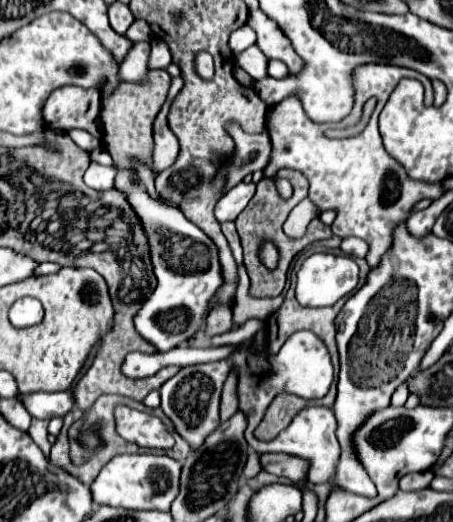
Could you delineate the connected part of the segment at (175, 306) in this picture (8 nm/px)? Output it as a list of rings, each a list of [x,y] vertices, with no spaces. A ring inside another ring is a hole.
[[[103,145],[93,149],[89,155],[91,161],[97,161],[99,165],[111,165],[117,171],[115,189],[125,193],[129,205],[133,205],[143,225],[143,231],[149,241],[149,253],[153,261],[153,273],[157,277],[157,287],[151,293],[151,297],[143,303],[139,313],[133,317],[133,323],[137,333],[157,351],[169,351],[193,337],[195,333],[205,331],[207,303],[223,283],[217,247],[199,227],[187,221],[177,207],[153,199],[143,187],[139,187],[131,171],[117,167]]]

